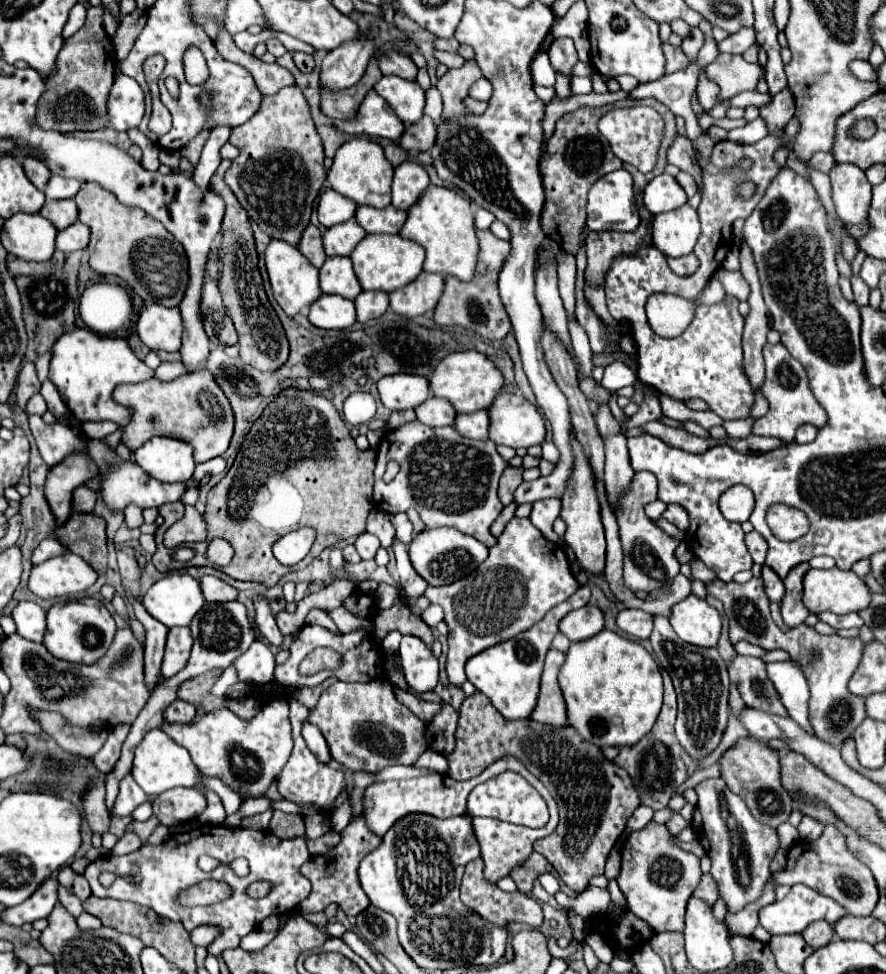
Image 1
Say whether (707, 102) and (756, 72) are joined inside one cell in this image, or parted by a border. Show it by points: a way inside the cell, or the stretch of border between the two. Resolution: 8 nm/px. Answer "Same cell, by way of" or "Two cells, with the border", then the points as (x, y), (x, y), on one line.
Two cells, with the border (704, 68), (706, 75), (711, 80), (713, 80), (714, 83), (718, 84), (718, 87), (720, 88), (720, 97), (722, 99), (725, 99), (727, 102)

